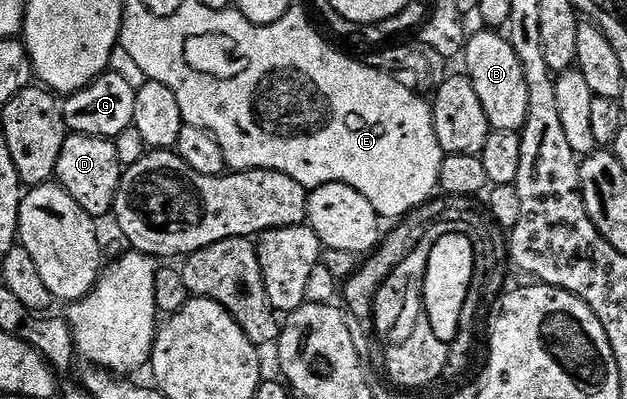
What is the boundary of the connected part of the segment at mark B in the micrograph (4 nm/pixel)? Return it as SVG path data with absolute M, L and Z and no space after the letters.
M481 28L469 35L464 47L466 67L464 73L469 78L472 88L476 88L476 96L480 96L480 108L484 108L484 116L491 130L521 131L528 112L528 84L524 84L524 72L520 68L520 60L516 60L516 52L512 52L512 44L501 33L490 28Z

